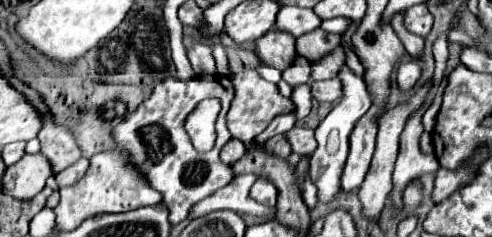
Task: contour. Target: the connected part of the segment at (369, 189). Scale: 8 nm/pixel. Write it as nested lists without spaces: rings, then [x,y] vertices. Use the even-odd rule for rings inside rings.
[[[427,85],[427,87],[417,87],[417,89],[413,91],[413,97],[411,97],[405,105],[395,107],[393,111],[389,111],[389,113],[379,121],[377,149],[375,149],[375,155],[373,155],[371,171],[367,173],[363,185],[359,187],[359,199],[361,199],[363,207],[365,207],[365,211],[369,211],[369,215],[373,215],[373,219],[379,217],[379,213],[381,213],[383,207],[385,207],[385,199],[387,199],[389,191],[393,189],[393,185],[391,185],[391,173],[393,173],[393,163],[395,163],[397,153],[399,153],[399,135],[401,135],[401,131],[403,131],[403,127],[405,127],[405,119],[409,117],[409,111],[411,111],[413,107],[421,107],[421,103],[425,101],[425,95],[429,93],[429,87],[431,87],[431,85]]]

